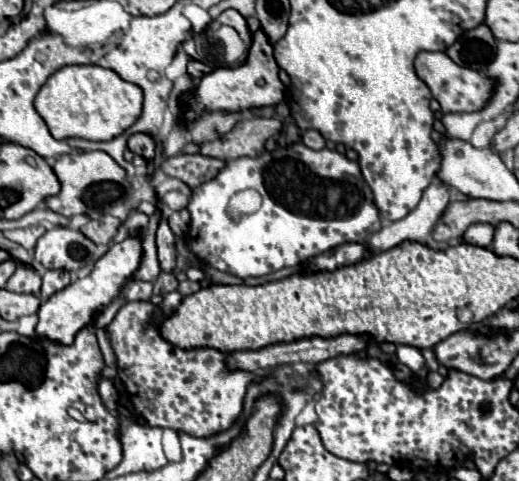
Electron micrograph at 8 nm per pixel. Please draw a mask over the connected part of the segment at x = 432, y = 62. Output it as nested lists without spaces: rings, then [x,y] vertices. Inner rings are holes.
[[[419,52],[415,62],[417,76],[429,86],[433,98],[441,104],[441,112],[475,112],[485,106],[485,102],[491,98],[495,82],[481,72],[475,72],[471,68],[457,66],[445,52]]]

